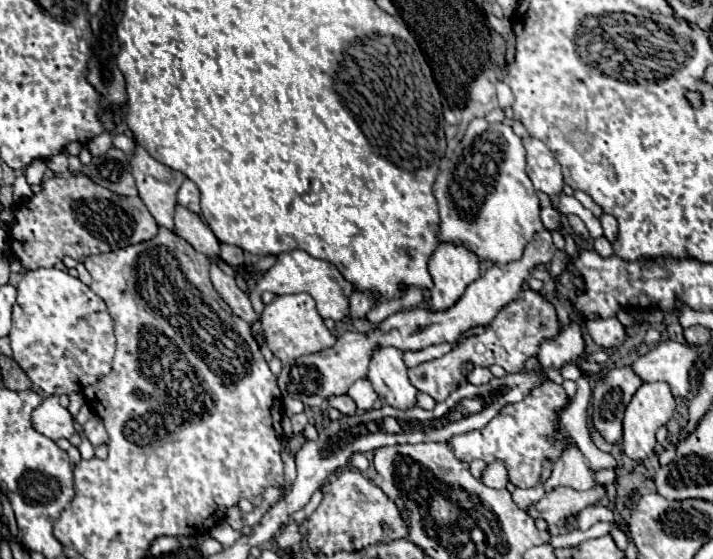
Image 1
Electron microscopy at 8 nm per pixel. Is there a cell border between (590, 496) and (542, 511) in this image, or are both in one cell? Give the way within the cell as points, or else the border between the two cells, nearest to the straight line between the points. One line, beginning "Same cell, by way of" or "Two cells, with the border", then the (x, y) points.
Same cell, by way of (565, 504)

